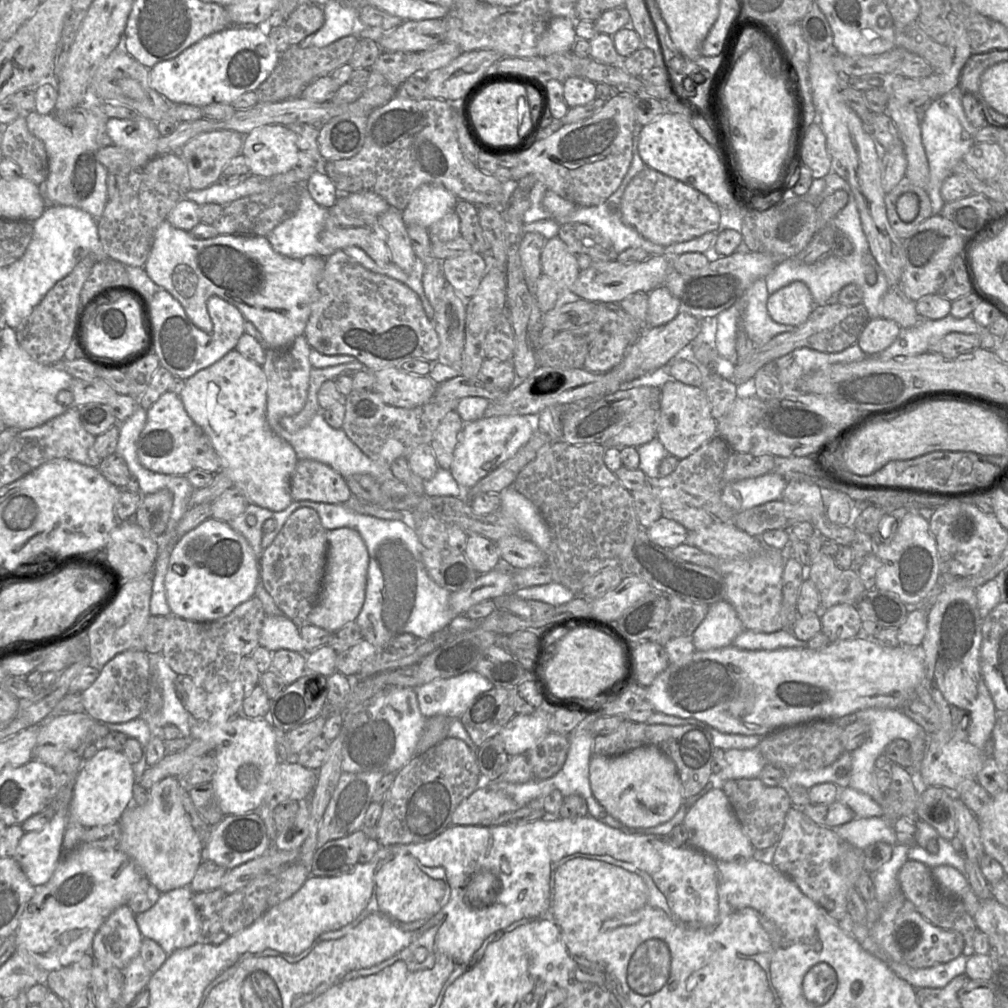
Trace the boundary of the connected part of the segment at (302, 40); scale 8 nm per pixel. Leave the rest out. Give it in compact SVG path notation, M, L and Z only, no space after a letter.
M301 1L293 12L285 19L289 46L311 46L314 34L323 26L325 21L323 7Z

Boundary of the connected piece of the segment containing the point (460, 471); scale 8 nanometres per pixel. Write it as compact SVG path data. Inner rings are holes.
M524 415L494 416L465 423L459 434L450 473L464 490L469 490L481 479L513 457L537 429L532 417Z

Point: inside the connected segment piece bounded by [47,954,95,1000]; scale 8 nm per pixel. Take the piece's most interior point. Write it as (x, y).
(67, 981)

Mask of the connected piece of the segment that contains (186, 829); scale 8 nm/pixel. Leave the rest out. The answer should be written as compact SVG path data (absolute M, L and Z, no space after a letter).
M176 777L162 779L148 790L149 800L146 804L128 807L118 821L121 829L121 838L117 849L130 858L160 893L189 886L199 865L204 861L204 843L192 827L183 809L180 787L181 779Z

